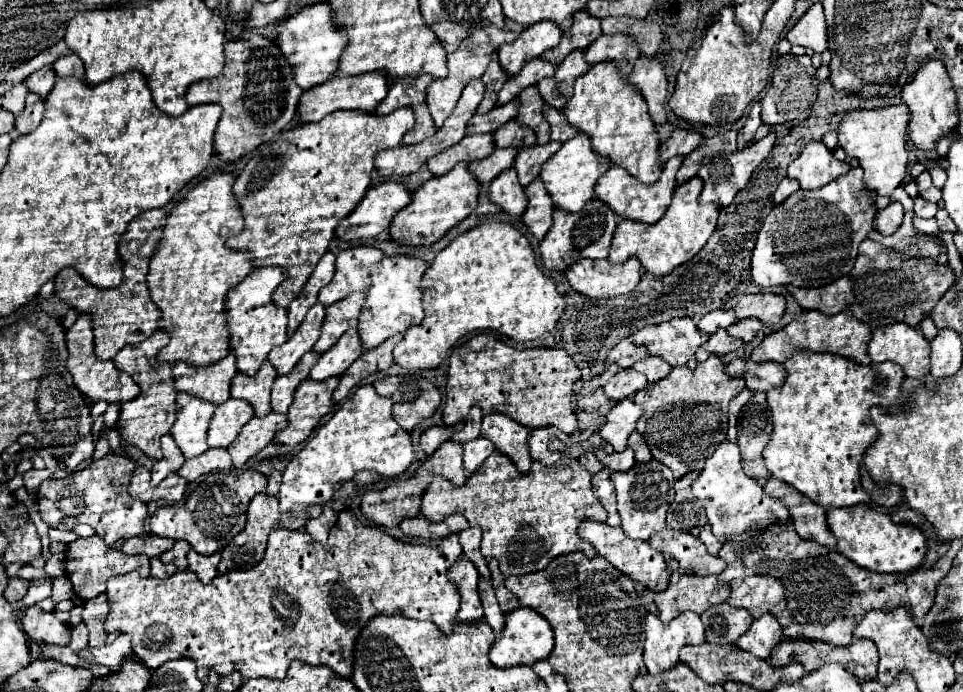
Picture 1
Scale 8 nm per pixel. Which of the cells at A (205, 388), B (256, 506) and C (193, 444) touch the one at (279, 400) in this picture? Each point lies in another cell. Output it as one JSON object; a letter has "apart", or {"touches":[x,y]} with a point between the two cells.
{"A":"apart","B":"apart","C":"apart"}

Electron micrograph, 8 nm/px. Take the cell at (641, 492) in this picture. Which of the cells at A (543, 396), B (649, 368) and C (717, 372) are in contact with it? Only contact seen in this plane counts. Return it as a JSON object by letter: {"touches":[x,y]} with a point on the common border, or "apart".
{"A":"apart","B":"apart","C":{"touches":[667,466]}}

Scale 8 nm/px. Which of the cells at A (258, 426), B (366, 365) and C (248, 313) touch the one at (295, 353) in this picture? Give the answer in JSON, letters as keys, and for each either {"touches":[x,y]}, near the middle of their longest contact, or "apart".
{"A":"apart","B":"apart","C":{"touches":[276,346]}}

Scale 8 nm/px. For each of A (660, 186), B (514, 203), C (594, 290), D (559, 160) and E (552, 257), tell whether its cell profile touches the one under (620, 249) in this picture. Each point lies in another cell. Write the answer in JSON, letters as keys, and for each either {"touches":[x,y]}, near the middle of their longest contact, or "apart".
{"A":{"touches":[656,220]},"B":"apart","C":{"touches":[626,260]},"D":"apart","E":{"touches":[612,237]}}

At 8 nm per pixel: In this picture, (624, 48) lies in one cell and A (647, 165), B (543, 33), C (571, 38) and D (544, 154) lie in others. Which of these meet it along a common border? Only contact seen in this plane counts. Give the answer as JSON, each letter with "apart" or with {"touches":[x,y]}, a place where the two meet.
{"A":{"touches":[615,64]},"B":"apart","C":{"touches":[593,41]},"D":"apart"}

